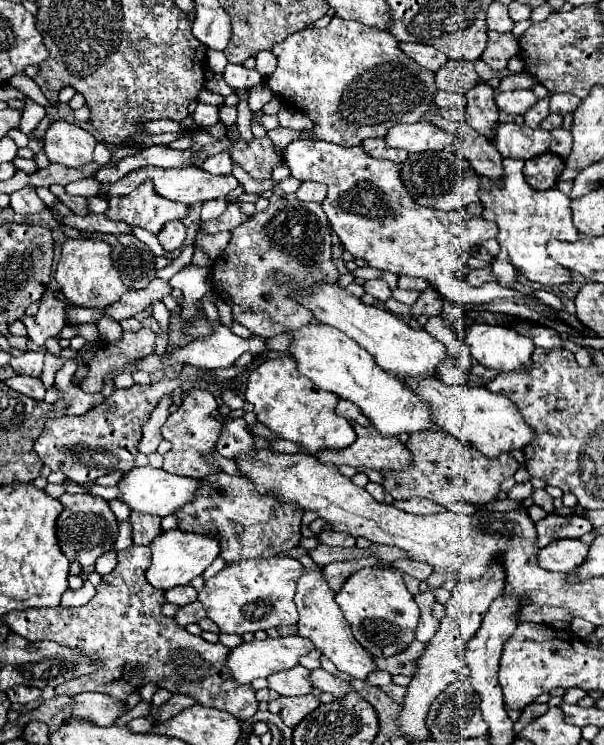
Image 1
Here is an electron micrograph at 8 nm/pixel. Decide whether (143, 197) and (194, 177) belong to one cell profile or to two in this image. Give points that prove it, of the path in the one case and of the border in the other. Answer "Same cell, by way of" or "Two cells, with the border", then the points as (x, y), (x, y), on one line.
Two cells, with the border (109, 199), (128, 197), (134, 190), (138, 189), (140, 184), (149, 181), (158, 196), (188, 205), (189, 207)

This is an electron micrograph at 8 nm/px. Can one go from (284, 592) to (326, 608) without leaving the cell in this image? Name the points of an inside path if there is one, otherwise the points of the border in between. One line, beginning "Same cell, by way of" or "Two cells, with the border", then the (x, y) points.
Two cells, with the border (297, 625), (299, 614), (294, 598), (297, 590), (296, 582), (301, 576), (302, 569)

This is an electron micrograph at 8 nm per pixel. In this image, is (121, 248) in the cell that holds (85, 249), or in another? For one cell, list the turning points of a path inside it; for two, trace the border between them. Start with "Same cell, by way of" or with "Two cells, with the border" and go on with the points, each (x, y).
Two cells, with the border (89, 236), (91, 239), (103, 240), (112, 247), (111, 255), (114, 266), (120, 273), (124, 284), (130, 290)

